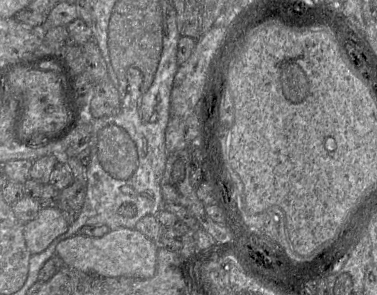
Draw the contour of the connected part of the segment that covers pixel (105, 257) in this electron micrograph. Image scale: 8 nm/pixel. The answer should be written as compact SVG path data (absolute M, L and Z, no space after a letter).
M120 227L110 229L101 237L80 234L62 240L56 246L55 254L69 270L97 275L100 277L128 277L149 279L155 275L158 244L136 229Z

